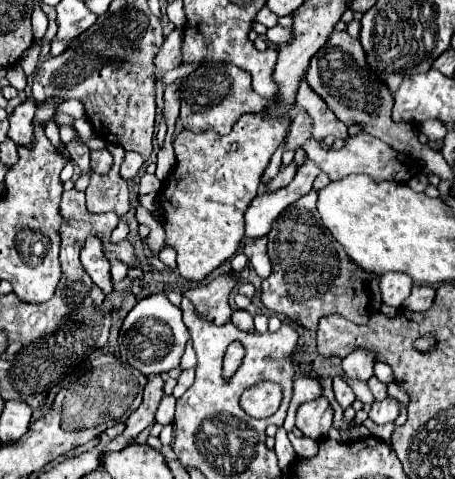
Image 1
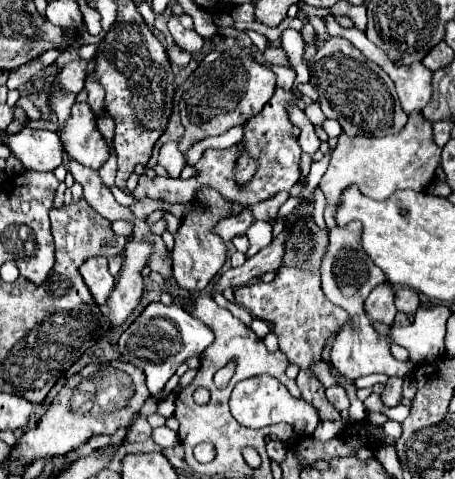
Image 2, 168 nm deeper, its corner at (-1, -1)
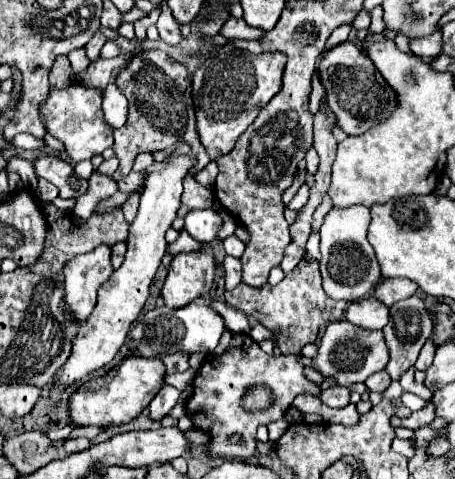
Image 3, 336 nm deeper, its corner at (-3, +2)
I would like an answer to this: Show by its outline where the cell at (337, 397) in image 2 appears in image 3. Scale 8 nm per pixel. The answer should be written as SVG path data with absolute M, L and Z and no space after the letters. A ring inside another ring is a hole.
M330 387L330 389L324 389L320 393L320 399L328 407L344 407L350 401L350 391L346 387Z

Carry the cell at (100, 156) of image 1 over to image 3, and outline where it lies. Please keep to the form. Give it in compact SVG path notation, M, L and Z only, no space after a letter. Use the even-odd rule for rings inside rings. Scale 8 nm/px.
M72 85L62 91L50 91L40 113L46 117L46 129L64 143L66 155L74 161L88 161L94 155L102 155L104 149L112 145L112 127L106 125L102 115L102 93L96 89L86 89L82 85Z

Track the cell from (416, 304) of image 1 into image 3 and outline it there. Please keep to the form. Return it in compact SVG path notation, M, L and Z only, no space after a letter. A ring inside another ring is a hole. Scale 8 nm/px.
M384 279L382 283L376 285L374 297L380 299L384 305L394 305L396 301L408 299L416 293L416 283L408 281L408 279Z

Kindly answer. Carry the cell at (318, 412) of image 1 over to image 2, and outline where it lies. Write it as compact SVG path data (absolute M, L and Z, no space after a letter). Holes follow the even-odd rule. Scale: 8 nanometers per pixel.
M256 376L256 378L248 378L244 382L238 382L230 396L230 410L232 410L232 416L242 426L248 426L248 428L264 428L266 422L268 424L286 422L294 428L294 432L312 434L320 422L318 412L312 406L308 406L302 398L292 398L290 392L282 384L276 384L270 390L268 400L266 400L266 376Z

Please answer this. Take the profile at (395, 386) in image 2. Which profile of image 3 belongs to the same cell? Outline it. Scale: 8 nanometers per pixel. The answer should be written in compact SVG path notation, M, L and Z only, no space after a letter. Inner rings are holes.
M414 295L414 297L400 301L400 303L394 303L390 307L390 323L382 331L386 337L386 345L390 349L390 361L388 361L386 371L390 373L392 381L398 381L416 363L422 345L426 343L426 339L432 333L432 321L428 317L424 301L418 295Z

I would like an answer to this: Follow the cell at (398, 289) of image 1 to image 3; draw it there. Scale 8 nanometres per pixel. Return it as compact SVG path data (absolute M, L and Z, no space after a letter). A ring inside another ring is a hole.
M368 297L350 303L346 309L346 319L364 329L382 329L390 319L390 311L376 297Z

